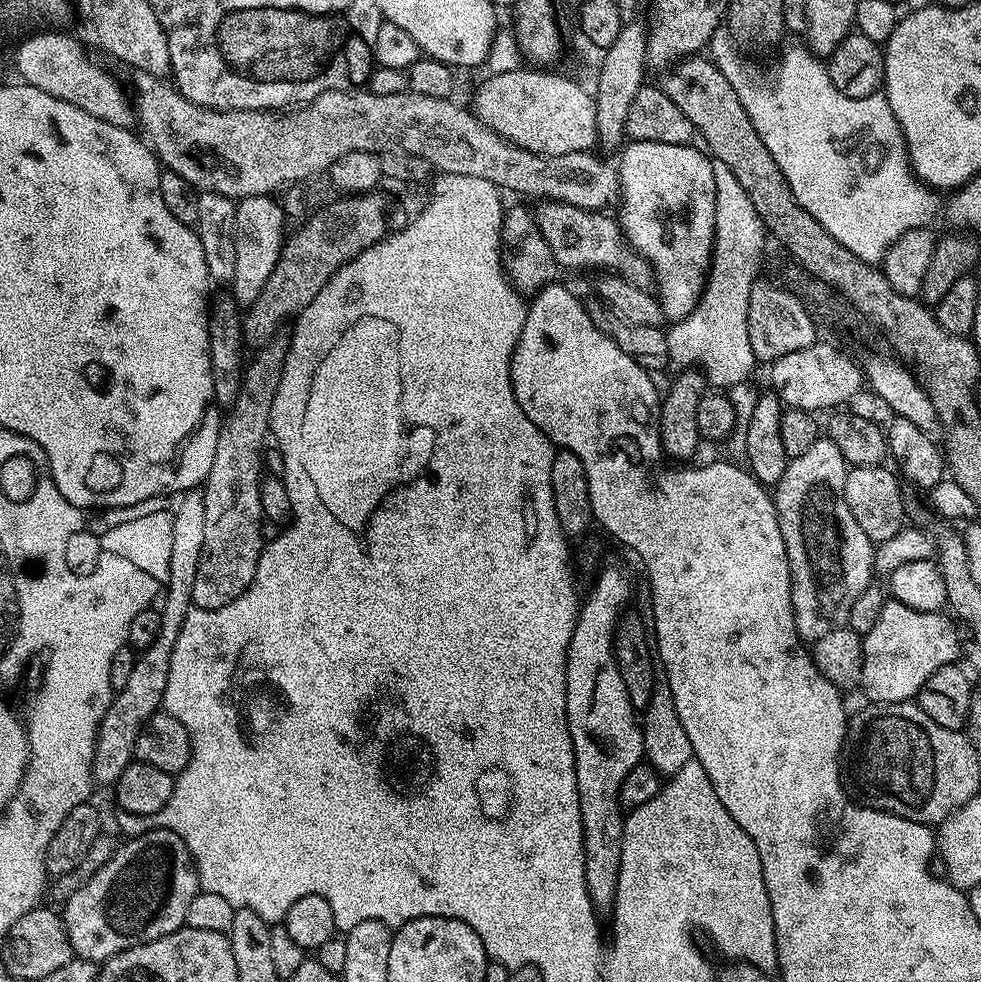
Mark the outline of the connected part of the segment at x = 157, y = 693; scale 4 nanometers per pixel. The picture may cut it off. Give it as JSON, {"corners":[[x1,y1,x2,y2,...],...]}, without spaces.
{"corners":[[193,490,185,493,178,508,173,509,173,545,170,553,170,568,166,587,168,593,164,596,164,605,159,605,160,625,158,634,149,648,143,649,142,654,137,655,134,662,134,670,130,670,130,678,126,686,112,697,112,704,106,710,106,714,100,723,100,729,96,735,94,746,94,762,92,763,92,779,97,785,115,785,117,778,126,770,126,766,133,763,136,755,136,743,138,734,142,734,142,726,154,713,161,711,166,694,166,682,170,682,170,654,174,650,174,642,178,642,178,630,182,630,182,622,186,622,186,614,194,607,192,595,194,594,194,578,198,578,198,562,202,558,202,545,206,536,206,512,204,495,201,491]]}

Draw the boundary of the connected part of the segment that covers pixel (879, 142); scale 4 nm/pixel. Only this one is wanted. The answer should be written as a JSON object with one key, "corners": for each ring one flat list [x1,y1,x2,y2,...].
{"corners":[[718,30,712,35,711,59,718,66,718,70,722,70,722,74,726,74,726,82,730,82,730,86,734,86,734,94,738,94,742,106,746,106,746,114,750,118,750,122,754,122,754,130,758,130,758,138,762,138,766,150,770,150,770,158,774,158,774,162,778,164,778,170,782,170,786,182,790,182,790,190,794,194,794,198,807,212,814,214,814,218,818,218,818,222,822,222,822,226,826,226,826,234,838,238,838,242,842,242,842,246,846,246,846,250,850,250,850,254,854,254,862,262,879,265,884,259,886,250,890,250,890,246,894,246,894,242,899,236,915,228,929,227,933,223,931,220,938,216,937,193,927,184,916,179,916,173,913,172,912,165,908,163,908,147,904,141,904,135,894,118,894,112,890,110,887,96,877,94,866,98,846,98,846,94,842,94,838,90,838,86,834,86,834,82,830,82,825,61,804,46,786,49,777,58,776,64,769,66,768,72,763,72,758,65,751,64,739,50,741,51,737,41,727,31]]}

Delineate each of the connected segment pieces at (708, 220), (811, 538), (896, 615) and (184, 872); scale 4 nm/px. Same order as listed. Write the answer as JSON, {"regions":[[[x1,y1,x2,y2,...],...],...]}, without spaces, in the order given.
{"regions":[[[633,140,619,153,618,223,632,249,652,265,655,291,665,317,672,322,694,310,712,263,716,238,714,170,713,161,701,152,692,144]],[[817,438,814,446,809,446,802,454,791,457,786,466,786,474,782,474,782,478,774,486,774,503,776,505,776,517,778,518,779,528,782,530,782,542,786,546,786,554,788,555,788,568,792,571,792,609,794,610,795,628,799,632,799,636,806,642,815,642,818,638,828,634,830,630,843,627,848,620,850,605,862,594,862,590,871,585,871,576,874,576,875,569,875,547,872,540,866,537,862,531,862,526,854,519,854,514,846,505,844,496,845,478,848,473,849,465,842,458,842,450,838,450,838,446,834,446,834,442,827,438]],[[885,599,878,623,862,636,864,653,860,688,869,696,867,699,873,704,903,704,919,697,922,686,926,686,926,678,930,678,934,670,942,670,942,666,955,664,961,659,960,636,955,627,957,625,944,612,910,610,910,606,902,606,902,602]],[[155,828,141,836,125,839,117,847,114,858,110,858,110,862,106,862,106,866,102,866,102,870,82,886,82,890,62,905,62,919,68,929,73,953,81,960,103,962,122,950,174,934,174,930,185,927,186,910,190,910,190,902,194,902,199,891,200,873,196,870,196,859,178,834]]]}

